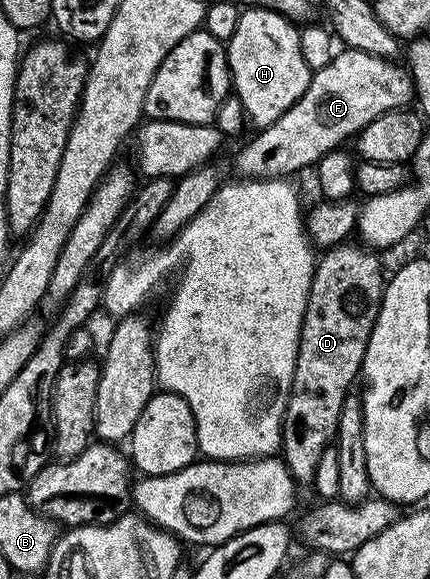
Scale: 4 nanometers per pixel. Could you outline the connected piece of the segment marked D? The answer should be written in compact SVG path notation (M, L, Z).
M345 241L339 246L329 247L320 255L321 259L319 256L312 272L294 377L288 384L288 401L283 406L281 418L282 458L297 484L302 487L313 484L320 457L335 438L343 403L350 394L354 379L357 380L361 374L370 333L380 312L380 302L384 300L386 271L384 275L380 268L381 256L364 245L357 246L352 241Z

